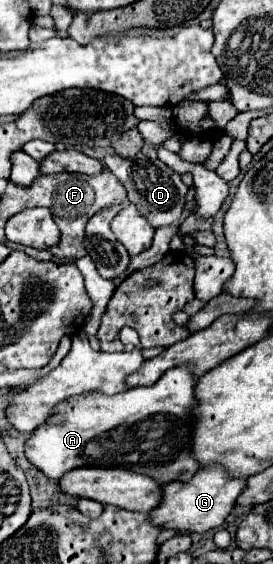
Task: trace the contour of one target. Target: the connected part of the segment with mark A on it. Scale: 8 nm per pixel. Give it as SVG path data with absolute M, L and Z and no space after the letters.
M181 365L169 369L151 387L133 387L117 395L105 395L99 391L91 391L89 395L77 395L61 403L55 415L33 431L33 435L27 439L25 445L27 459L51 479L61 479L65 473L79 467L97 467L97 469L127 469L159 479L161 483L187 481L199 471L199 461L189 449L191 433L195 427L193 409L197 405L195 397L197 381L199 377L195 375L193 365Z

